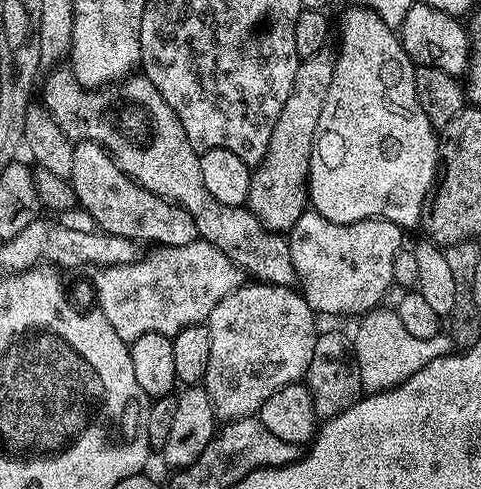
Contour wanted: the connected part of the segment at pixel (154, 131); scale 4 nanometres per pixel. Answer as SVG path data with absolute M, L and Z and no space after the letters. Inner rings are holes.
M59 68L53 73L45 82L43 102L70 138L104 146L125 174L161 198L182 206L195 220L198 235L215 244L246 273L253 272L257 277L254 279L271 286L292 287L297 282L288 237L268 230L245 206L221 204L207 192L203 171L199 168L201 155L191 140L187 140L179 116L175 116L171 104L159 96L151 80L130 76L106 88L86 88L77 83L72 69Z

